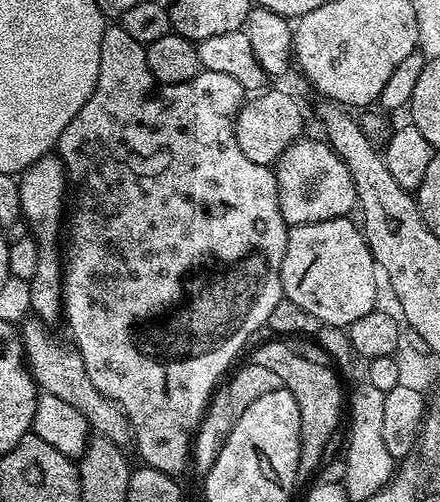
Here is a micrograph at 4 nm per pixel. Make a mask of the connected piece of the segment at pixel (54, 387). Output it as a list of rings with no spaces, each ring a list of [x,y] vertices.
[[[29,319],[20,325],[21,344],[26,367],[33,377],[35,385],[45,396],[64,399],[68,407],[76,407],[80,415],[84,415],[86,422],[97,436],[116,443],[119,447],[131,444],[132,434],[128,419],[122,414],[122,409],[114,401],[108,400],[104,394],[88,379],[88,371],[84,367],[84,359],[77,349],[69,344],[61,345],[50,334],[51,326],[45,321]]]

